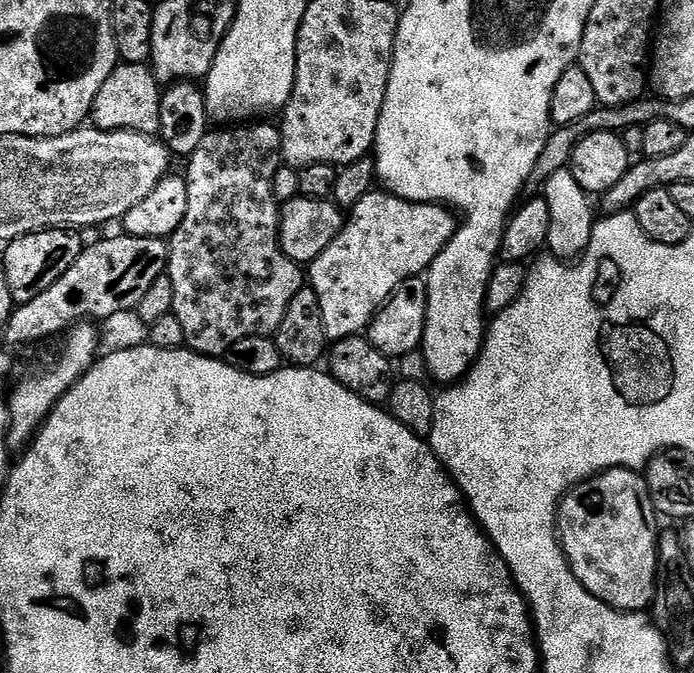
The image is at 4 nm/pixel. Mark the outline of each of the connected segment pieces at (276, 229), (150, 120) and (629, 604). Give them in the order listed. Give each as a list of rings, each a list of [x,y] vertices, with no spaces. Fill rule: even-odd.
[[[252,122],[247,126],[224,126],[219,130],[210,130],[206,134],[206,138],[202,138],[198,150],[194,150],[194,154],[187,157],[186,160],[186,164],[188,164],[188,172],[186,171],[186,218],[182,218],[182,226],[178,226],[178,230],[168,240],[167,274],[174,288],[171,315],[178,318],[182,331],[186,333],[185,345],[191,351],[199,352],[201,356],[220,358],[230,350],[230,346],[234,346],[234,342],[240,341],[241,338],[272,336],[278,330],[278,326],[282,326],[286,306],[290,306],[294,294],[298,294],[298,290],[305,287],[306,284],[306,276],[301,265],[295,264],[280,245],[281,205],[274,198],[273,190],[274,174],[282,167],[280,130],[275,123],[273,125],[260,123],[264,122]]]
[[[117,63],[115,70],[102,82],[90,120],[102,132],[137,132],[155,137],[160,130],[160,93],[162,85],[148,64]]]
[[[609,468],[591,480],[576,485],[560,501],[558,513],[558,539],[564,557],[572,568],[574,578],[586,586],[594,598],[606,602],[619,612],[644,612],[651,609],[656,596],[660,566],[661,529],[656,529],[658,513],[650,502],[647,479],[630,468]]]

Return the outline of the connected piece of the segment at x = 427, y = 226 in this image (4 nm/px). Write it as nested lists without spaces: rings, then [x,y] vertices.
[[[373,190],[358,198],[338,238],[312,260],[306,272],[322,305],[329,341],[361,335],[402,282],[427,273],[457,227],[457,217],[443,204],[419,204],[387,190]]]

